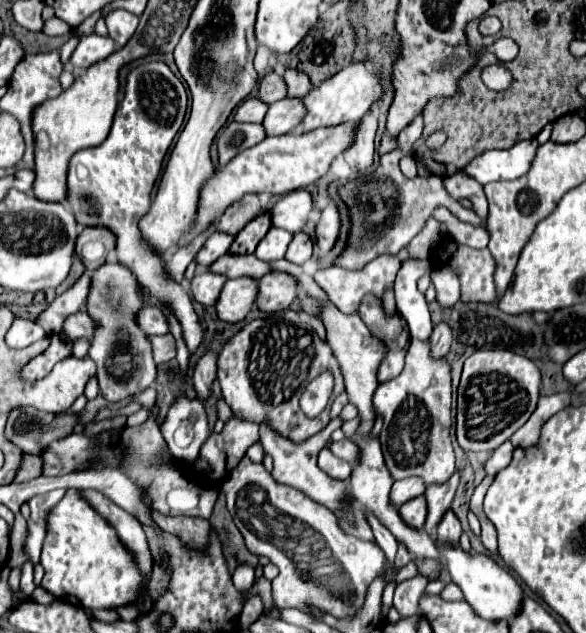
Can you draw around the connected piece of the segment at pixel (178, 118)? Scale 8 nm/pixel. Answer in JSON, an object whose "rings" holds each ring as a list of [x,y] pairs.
{"rings":[[[147,62],[135,66],[125,84],[125,96],[119,102],[111,132],[107,140],[95,148],[83,148],[75,152],[69,162],[67,174],[67,208],[71,208],[75,220],[83,226],[107,228],[117,238],[117,258],[121,264],[133,268],[137,280],[153,292],[155,300],[169,304],[173,316],[181,320],[183,340],[189,354],[195,354],[203,342],[203,328],[189,294],[181,284],[173,282],[165,272],[165,256],[153,252],[145,240],[141,240],[139,220],[149,212],[151,190],[159,176],[163,158],[179,132],[187,110],[187,92],[183,82],[169,70],[165,62]]]}

